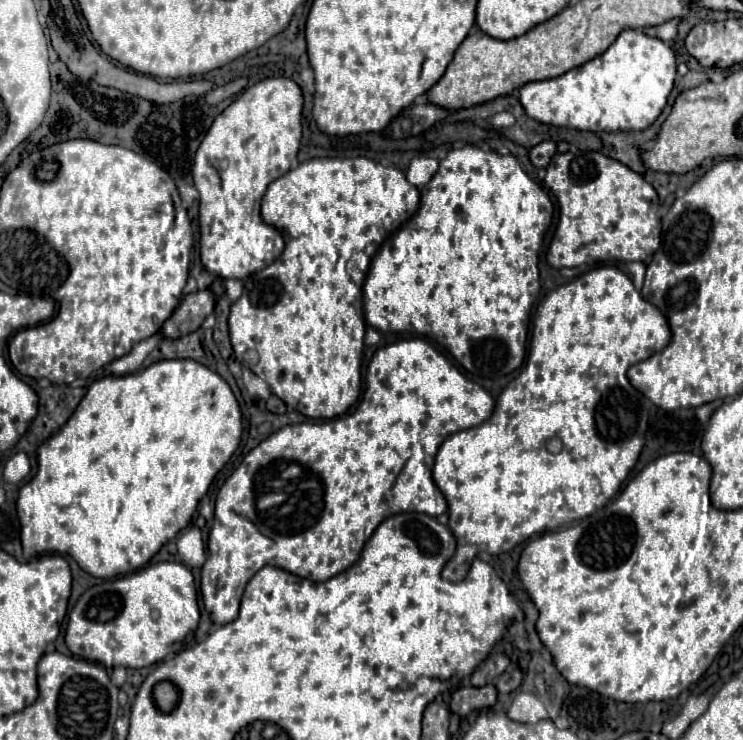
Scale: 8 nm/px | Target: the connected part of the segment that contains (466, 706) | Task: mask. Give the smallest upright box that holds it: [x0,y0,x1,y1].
[451,684,497,716]

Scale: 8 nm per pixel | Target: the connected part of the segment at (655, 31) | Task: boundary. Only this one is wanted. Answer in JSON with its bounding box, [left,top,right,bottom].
[643,18,681,42]

